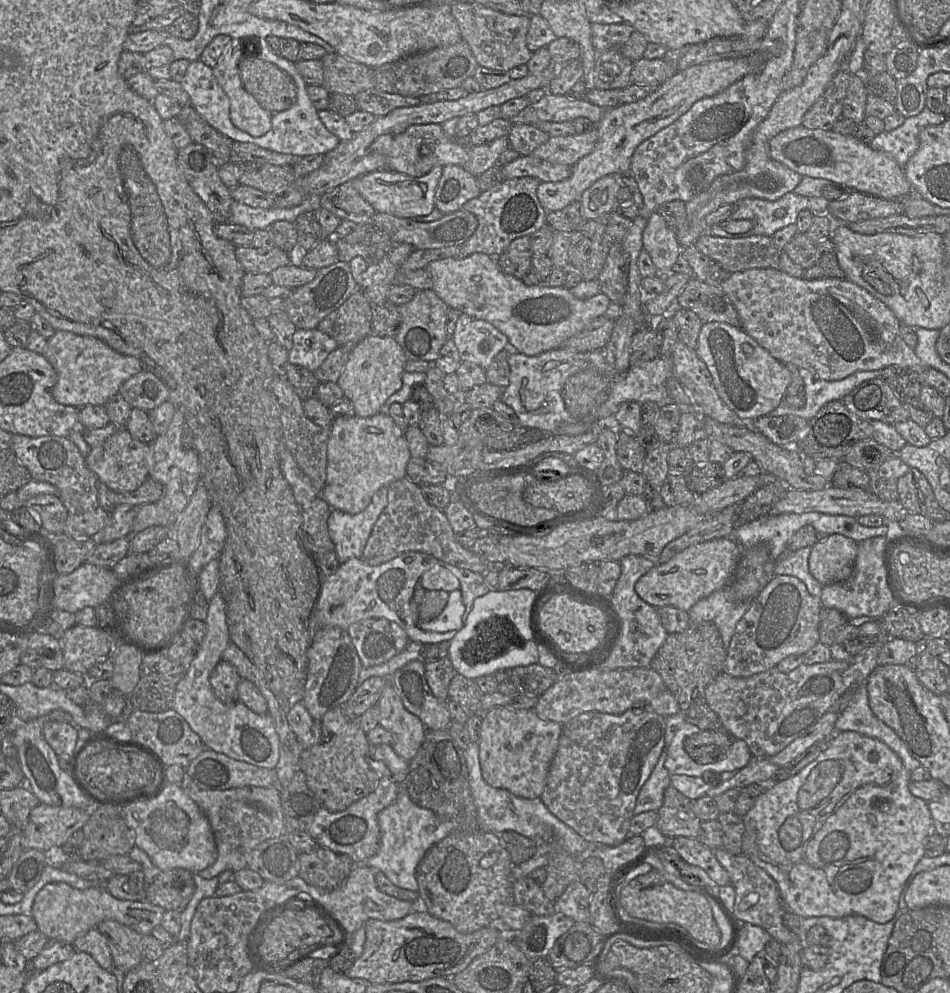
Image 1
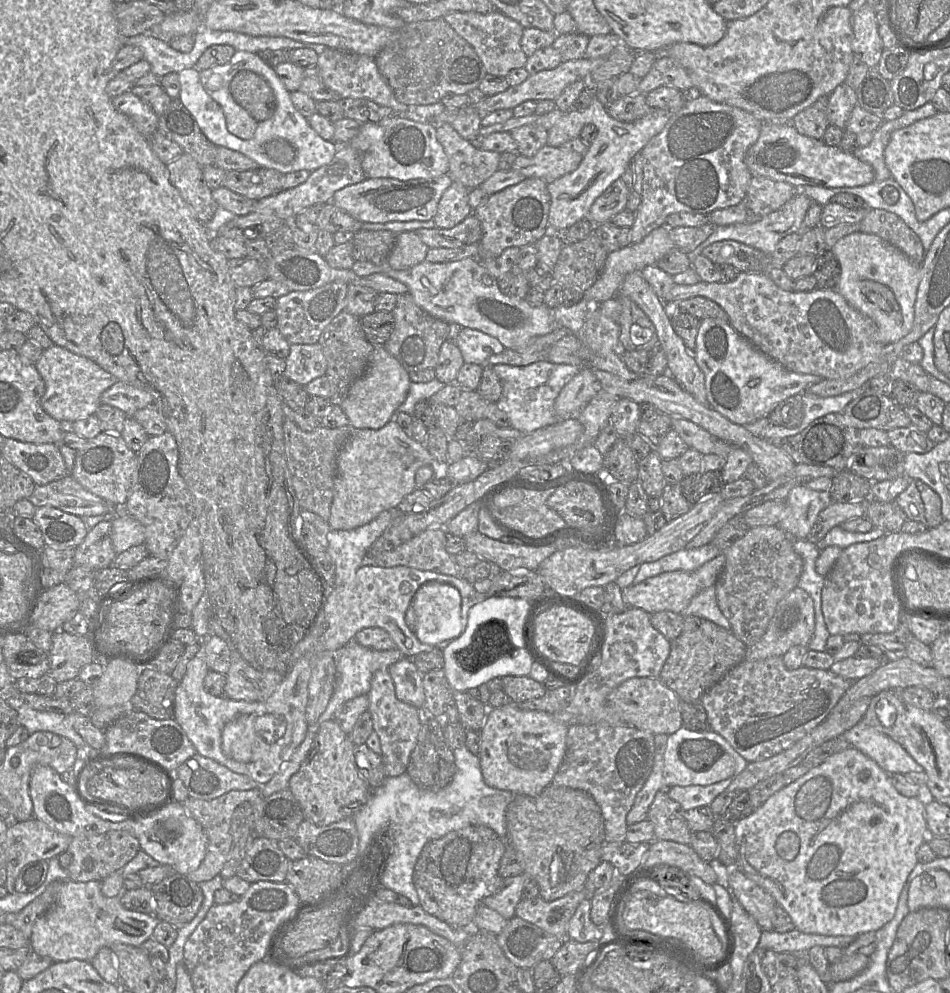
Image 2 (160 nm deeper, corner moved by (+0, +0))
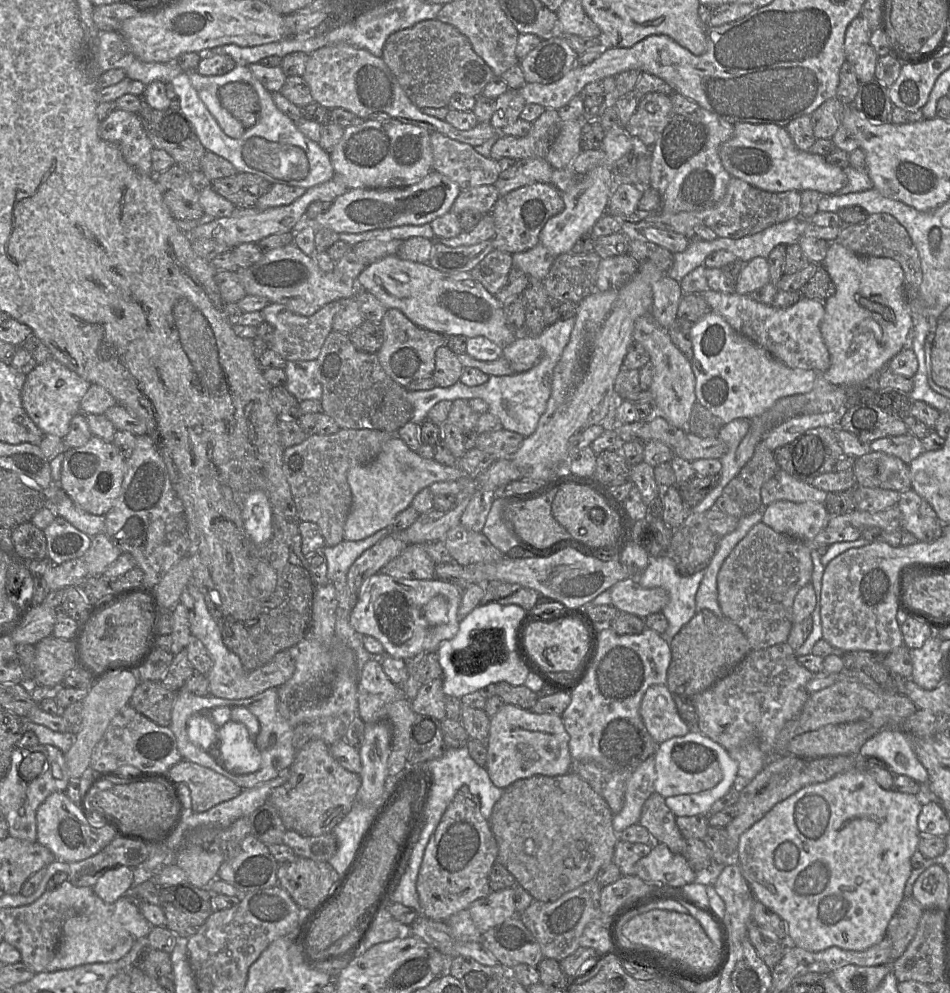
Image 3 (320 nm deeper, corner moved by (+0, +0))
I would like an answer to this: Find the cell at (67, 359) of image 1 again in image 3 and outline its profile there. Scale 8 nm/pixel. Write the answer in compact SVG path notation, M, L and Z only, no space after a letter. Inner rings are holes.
M50 360L37 364L27 374L22 388L22 405L32 421L44 434L64 438L69 432L72 418L80 412L80 404L91 384L59 361Z

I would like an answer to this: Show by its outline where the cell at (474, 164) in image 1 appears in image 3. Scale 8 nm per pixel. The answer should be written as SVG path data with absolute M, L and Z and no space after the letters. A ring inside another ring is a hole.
M431 132L433 170L457 183L461 190L493 185L501 169L498 161L480 155L473 146Z

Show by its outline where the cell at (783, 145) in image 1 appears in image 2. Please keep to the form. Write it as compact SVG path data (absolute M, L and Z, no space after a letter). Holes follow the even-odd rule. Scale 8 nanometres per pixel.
M763 123L758 140L748 149L745 162L753 176L786 182L797 189L806 185L834 187L864 186L874 182L875 173L869 164L839 146L828 146L822 139L800 134L789 123Z

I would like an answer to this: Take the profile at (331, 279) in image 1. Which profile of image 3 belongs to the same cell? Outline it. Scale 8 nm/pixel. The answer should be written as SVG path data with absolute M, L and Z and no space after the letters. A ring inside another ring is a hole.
M332 301L311 316L293 313L287 307L278 303L269 303L262 311L264 321L274 328L274 335L269 348L273 349L286 361L317 360L321 348L332 331L334 316L339 308L339 301Z

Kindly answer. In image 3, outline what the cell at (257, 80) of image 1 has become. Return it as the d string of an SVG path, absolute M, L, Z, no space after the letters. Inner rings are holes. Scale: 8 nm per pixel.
M231 81L217 90L220 105L235 117L245 129L260 118L260 101L256 90L247 82Z

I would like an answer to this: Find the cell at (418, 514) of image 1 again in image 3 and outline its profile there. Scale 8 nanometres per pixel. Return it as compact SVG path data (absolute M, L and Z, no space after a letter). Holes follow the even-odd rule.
M425 544L408 545L401 554L389 561L380 572L394 578L437 579L436 564L425 548Z

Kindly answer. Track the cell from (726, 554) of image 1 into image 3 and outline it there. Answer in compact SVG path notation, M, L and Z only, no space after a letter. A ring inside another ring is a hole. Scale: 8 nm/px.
M636 578L618 581L610 589L611 604L619 611L645 618L661 612L669 601L667 591L661 587L643 588Z

